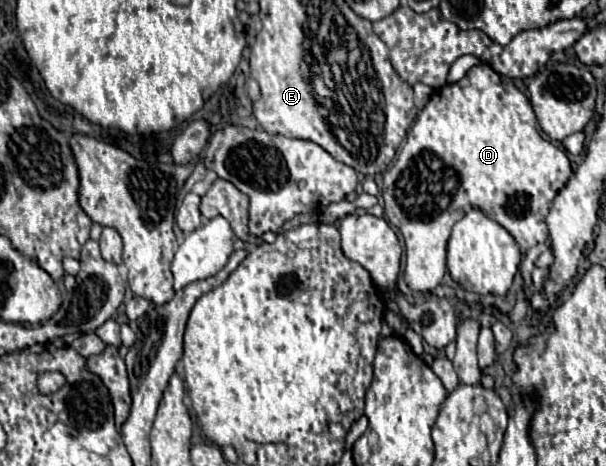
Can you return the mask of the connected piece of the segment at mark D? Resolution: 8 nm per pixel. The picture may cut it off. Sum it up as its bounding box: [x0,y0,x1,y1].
[382,64,572,290]

